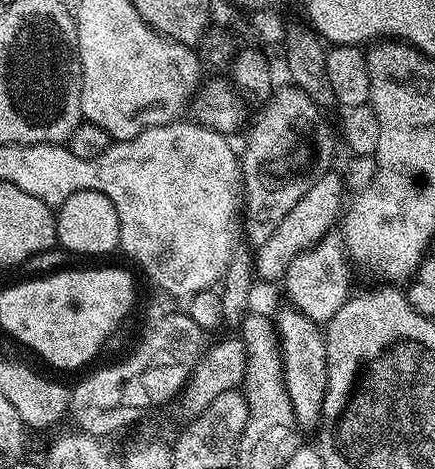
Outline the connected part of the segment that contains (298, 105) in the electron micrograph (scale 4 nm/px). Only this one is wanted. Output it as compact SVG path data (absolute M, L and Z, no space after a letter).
M285 86L273 93L265 101L262 113L258 121L251 123L248 128L250 137L246 140L246 149L241 149L240 163L242 166L242 188L244 191L244 240L247 240L251 249L257 250L272 238L272 233L280 226L280 222L304 198L308 186L316 182L326 172L331 171L334 160L334 140L336 144L336 132L330 129L326 121L327 113L304 94L304 90L293 86Z

